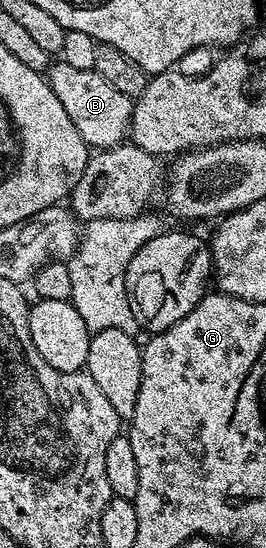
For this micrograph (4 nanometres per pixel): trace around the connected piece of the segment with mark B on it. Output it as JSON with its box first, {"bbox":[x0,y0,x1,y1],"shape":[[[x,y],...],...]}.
{"bbox":[46,62,133,149],"shape":[[[63,62],[53,63],[47,69],[46,79],[54,94],[58,94],[58,102],[62,102],[66,114],[70,114],[70,122],[78,126],[78,134],[82,134],[89,149],[113,148],[116,144],[125,143],[132,123],[133,97],[122,94],[122,90],[114,90],[114,86],[110,86],[110,82],[106,82],[106,78],[102,78],[95,70],[77,70],[76,67]]]}

